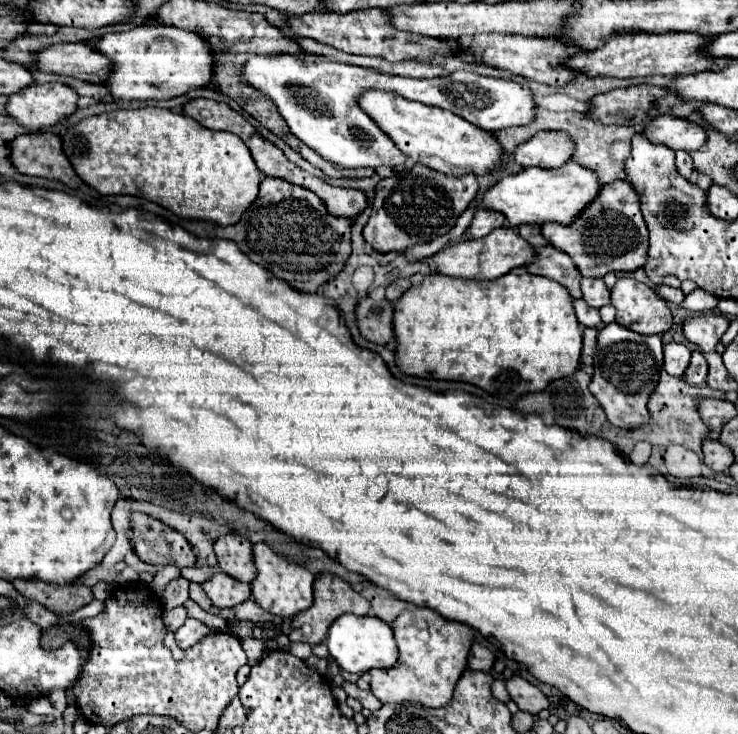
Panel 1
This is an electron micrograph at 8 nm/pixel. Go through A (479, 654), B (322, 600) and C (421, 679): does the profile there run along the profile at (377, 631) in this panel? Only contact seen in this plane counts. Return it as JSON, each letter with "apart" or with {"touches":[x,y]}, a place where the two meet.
{"A":"apart","B":{"touches":[340,616]},"C":{"touches":[398,652]}}

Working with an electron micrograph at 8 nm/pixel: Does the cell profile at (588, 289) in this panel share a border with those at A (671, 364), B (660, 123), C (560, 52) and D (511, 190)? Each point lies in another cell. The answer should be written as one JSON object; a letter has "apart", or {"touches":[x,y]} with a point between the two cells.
{"A":"apart","B":"apart","C":"apart","D":"apart"}

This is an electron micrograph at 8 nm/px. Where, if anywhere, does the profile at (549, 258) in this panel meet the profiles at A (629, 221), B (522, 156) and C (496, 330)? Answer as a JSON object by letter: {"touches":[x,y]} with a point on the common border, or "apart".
{"A":{"touches":[569,258]},"B":"apart","C":{"touches":[550,279]}}

